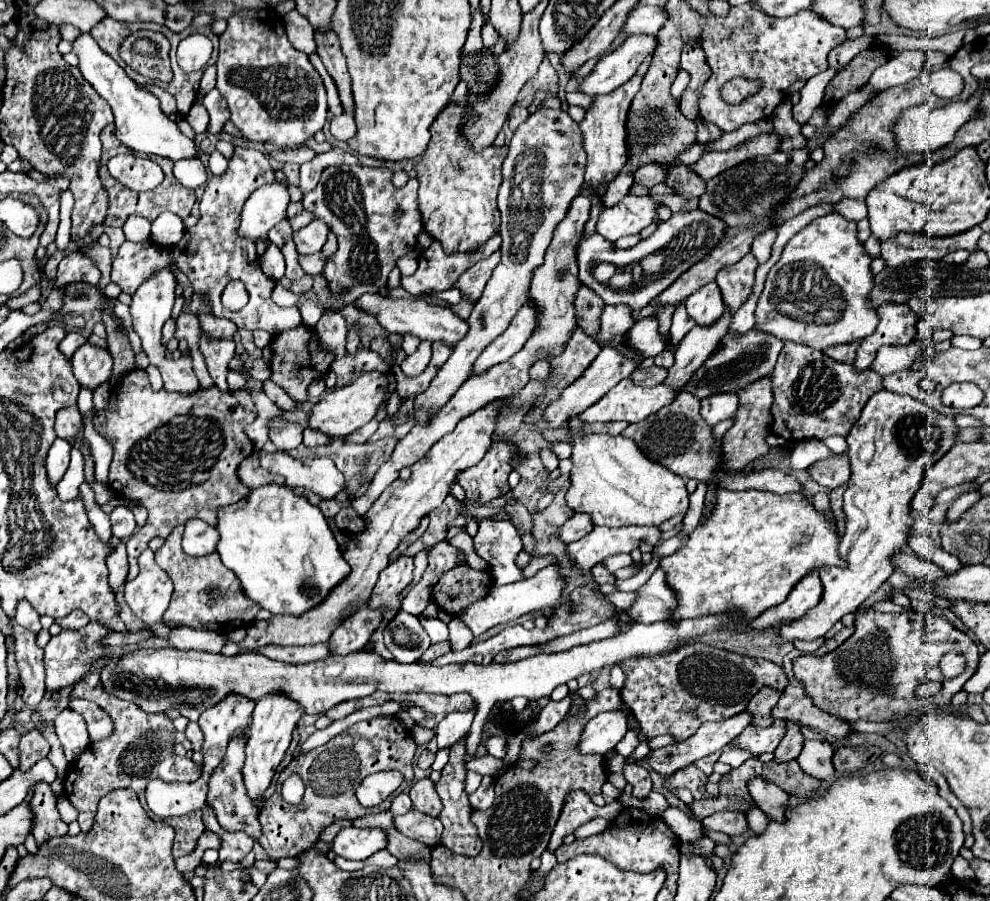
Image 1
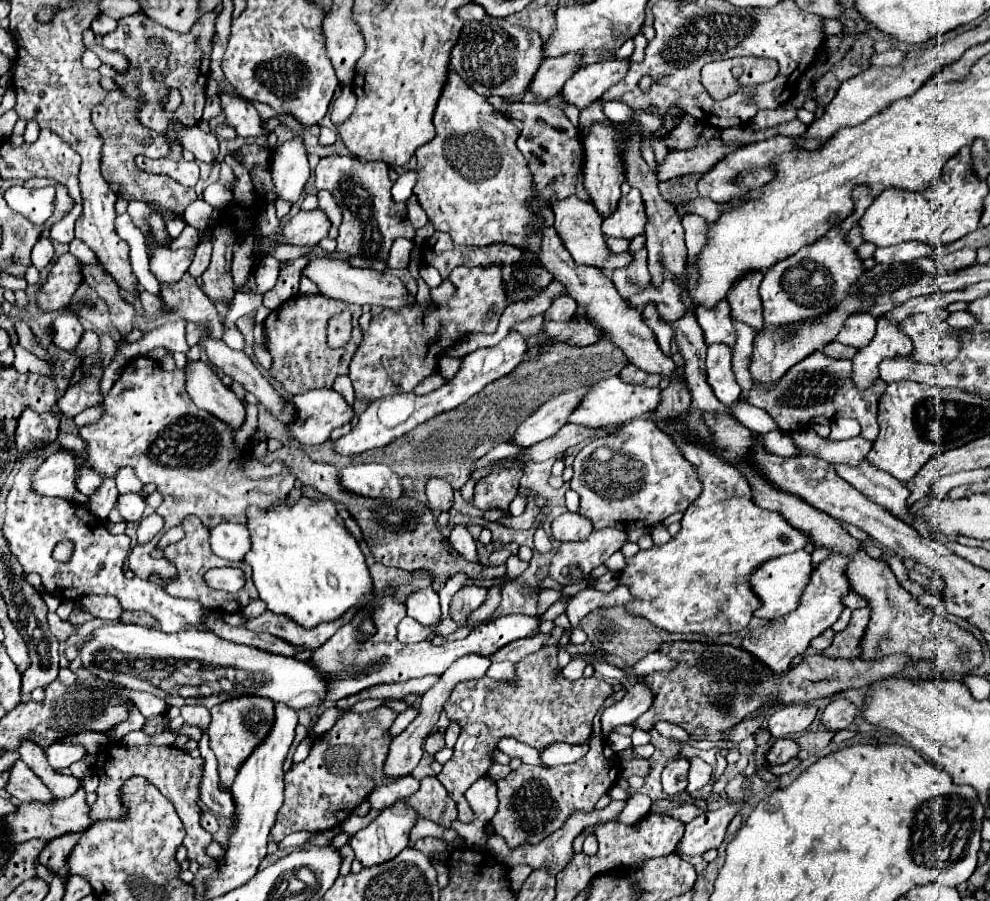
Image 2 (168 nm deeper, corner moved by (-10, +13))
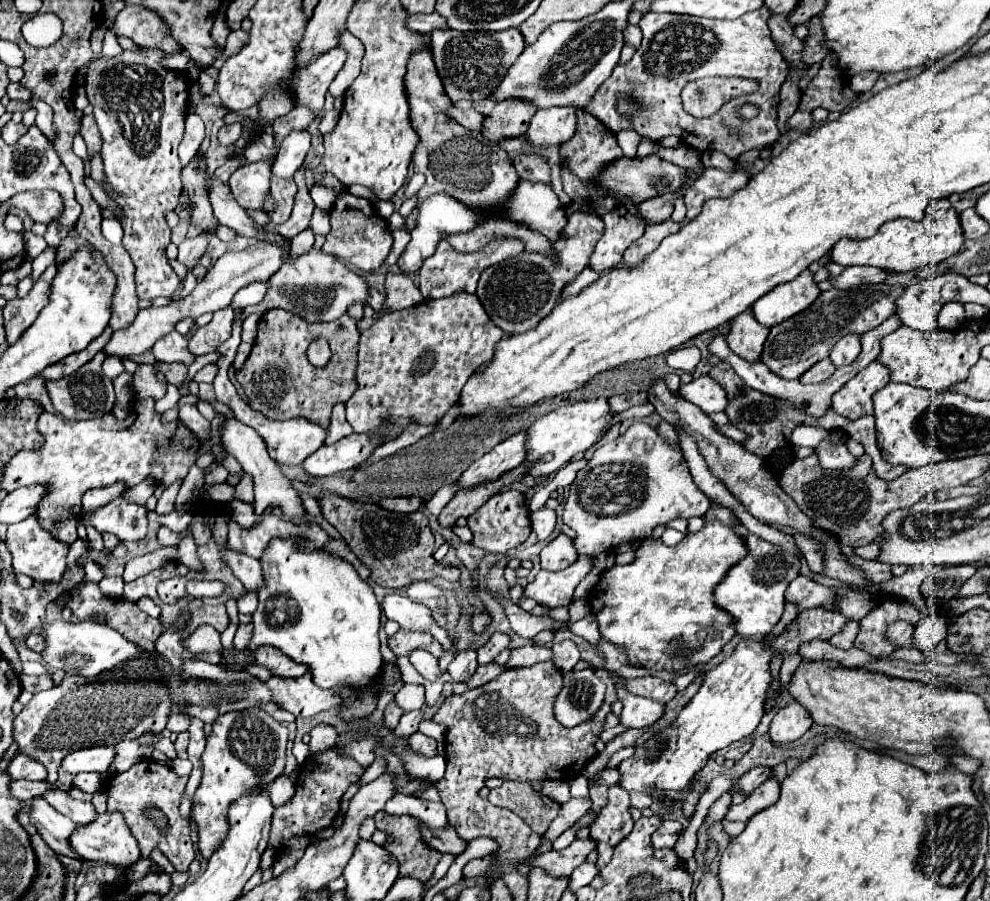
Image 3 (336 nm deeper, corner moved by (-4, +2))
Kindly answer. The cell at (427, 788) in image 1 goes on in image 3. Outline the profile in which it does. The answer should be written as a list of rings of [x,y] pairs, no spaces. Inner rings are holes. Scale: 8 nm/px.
[[[382,811],[374,815],[374,821],[376,827],[388,835],[382,847],[400,863],[400,877],[414,877],[426,883],[442,855],[422,843],[418,835],[418,821],[410,815],[390,817]]]

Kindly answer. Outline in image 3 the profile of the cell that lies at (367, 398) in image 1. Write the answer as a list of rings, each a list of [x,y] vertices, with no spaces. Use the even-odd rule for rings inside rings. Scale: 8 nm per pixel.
[[[234,309],[234,321],[232,321],[232,335],[228,341],[224,341],[216,353],[220,353],[220,357],[214,361],[214,365],[218,367],[218,373],[216,373],[216,379],[214,379],[214,391],[216,391],[216,399],[224,405],[228,405],[234,413],[234,419],[242,421],[244,425],[252,427],[266,443],[266,451],[268,455],[278,463],[278,465],[300,465],[304,463],[304,459],[314,453],[326,439],[326,429],[322,429],[320,425],[316,423],[310,423],[306,419],[288,419],[288,421],[270,421],[266,419],[262,413],[250,409],[250,405],[238,397],[236,393],[236,387],[230,383],[228,379],[228,367],[230,363],[234,361],[234,355],[236,355],[236,349],[240,345],[240,331],[242,331],[242,309]]]

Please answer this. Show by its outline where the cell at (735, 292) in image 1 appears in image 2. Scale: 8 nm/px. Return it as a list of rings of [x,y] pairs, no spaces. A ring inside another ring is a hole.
[[[746,274],[732,286],[732,294],[728,294],[732,318],[762,330],[762,302],[760,302],[760,282],[764,274]]]

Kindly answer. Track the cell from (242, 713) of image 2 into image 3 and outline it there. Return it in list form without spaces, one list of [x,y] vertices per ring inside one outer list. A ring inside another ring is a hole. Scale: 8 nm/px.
[[[252,707],[244,711],[224,713],[212,725],[212,733],[202,755],[204,773],[202,783],[194,793],[194,803],[190,819],[198,829],[198,853],[202,859],[210,859],[214,851],[220,849],[228,825],[228,807],[246,793],[246,789],[256,789],[258,785],[270,785],[282,775],[286,765],[286,743],[288,727],[272,719],[264,709]]]

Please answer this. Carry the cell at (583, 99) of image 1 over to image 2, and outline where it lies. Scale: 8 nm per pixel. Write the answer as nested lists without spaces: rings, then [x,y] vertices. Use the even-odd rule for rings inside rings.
[[[602,101],[603,111],[608,119],[615,123],[634,122],[632,110],[620,101]]]

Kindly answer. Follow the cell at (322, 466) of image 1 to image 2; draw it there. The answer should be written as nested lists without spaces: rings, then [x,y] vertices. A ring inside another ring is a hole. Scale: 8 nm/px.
[[[350,464],[340,470],[340,484],[364,498],[396,500],[402,496],[400,476],[386,464]]]

